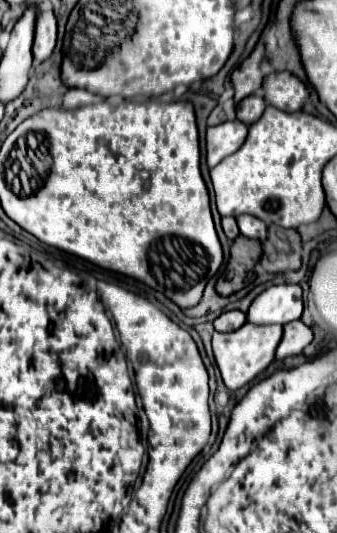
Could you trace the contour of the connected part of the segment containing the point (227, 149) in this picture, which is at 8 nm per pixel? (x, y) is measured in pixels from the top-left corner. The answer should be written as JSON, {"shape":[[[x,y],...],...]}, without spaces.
{"shape":[[[239,120],[207,128],[207,166],[213,168],[225,156],[239,150],[239,146],[245,142],[245,136],[247,136],[247,126]]]}

